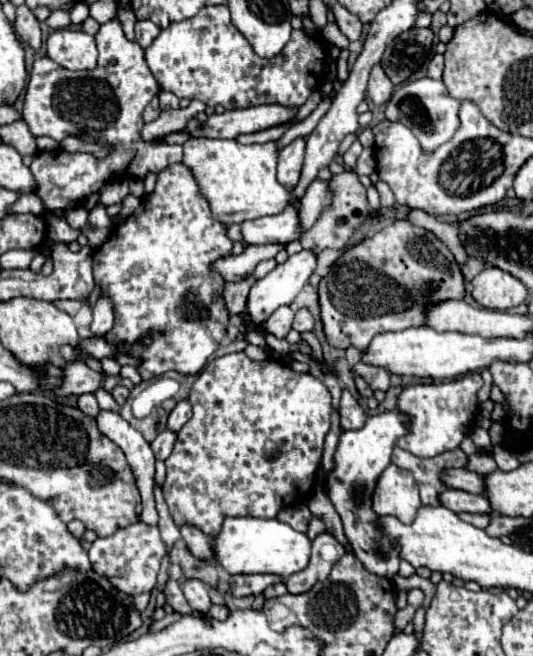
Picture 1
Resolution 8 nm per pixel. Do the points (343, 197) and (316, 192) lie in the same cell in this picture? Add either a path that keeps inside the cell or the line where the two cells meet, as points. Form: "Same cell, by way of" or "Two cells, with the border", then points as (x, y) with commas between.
Two cells, with the border (301, 233), (310, 230), (316, 223), (316, 220), (320, 219), (322, 212), (332, 207), (334, 190), (331, 187), (331, 180)

